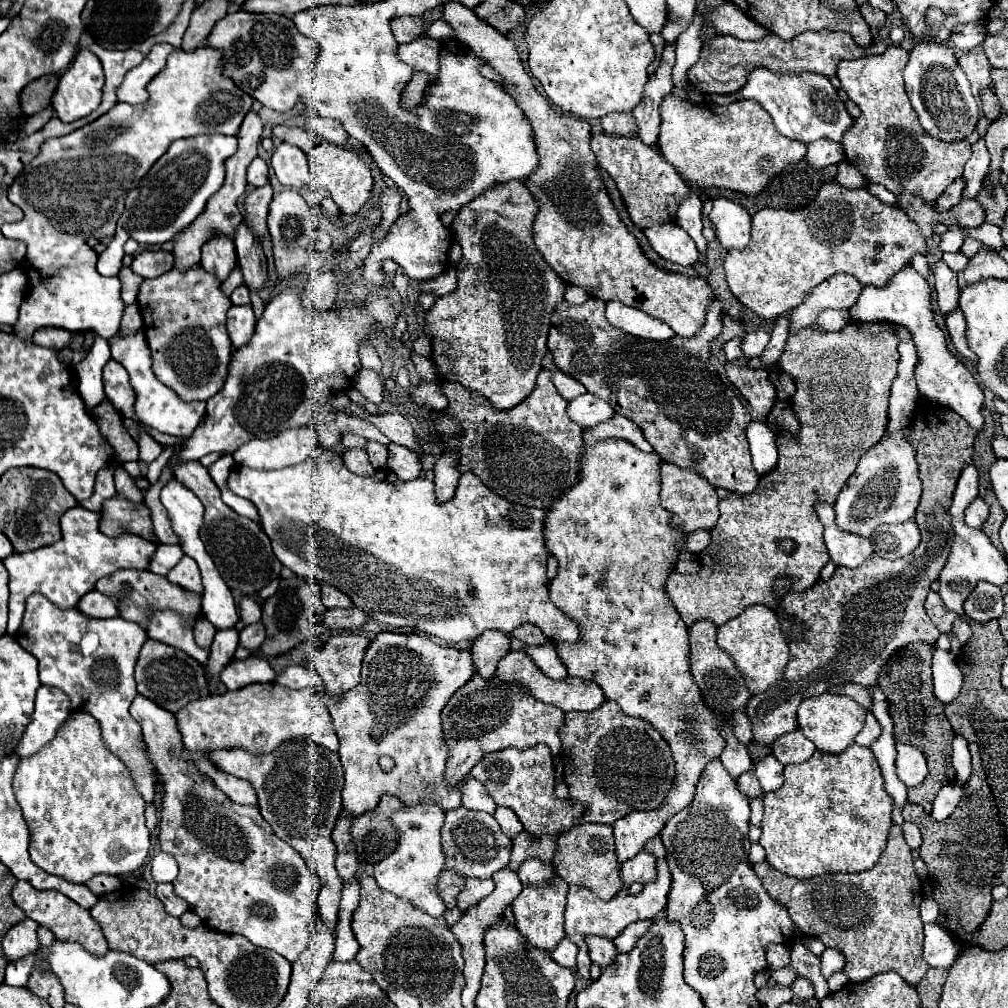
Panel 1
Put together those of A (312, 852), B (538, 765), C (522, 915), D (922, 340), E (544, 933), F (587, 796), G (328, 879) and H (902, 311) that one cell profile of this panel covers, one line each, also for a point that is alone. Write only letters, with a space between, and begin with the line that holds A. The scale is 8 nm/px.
A G
B
C E
D H
F

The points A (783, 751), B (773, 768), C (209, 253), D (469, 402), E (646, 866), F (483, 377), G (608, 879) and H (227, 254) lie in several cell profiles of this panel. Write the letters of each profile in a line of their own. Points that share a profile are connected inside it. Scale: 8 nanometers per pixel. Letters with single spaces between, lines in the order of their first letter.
A
B
C H
D
E
F
G

